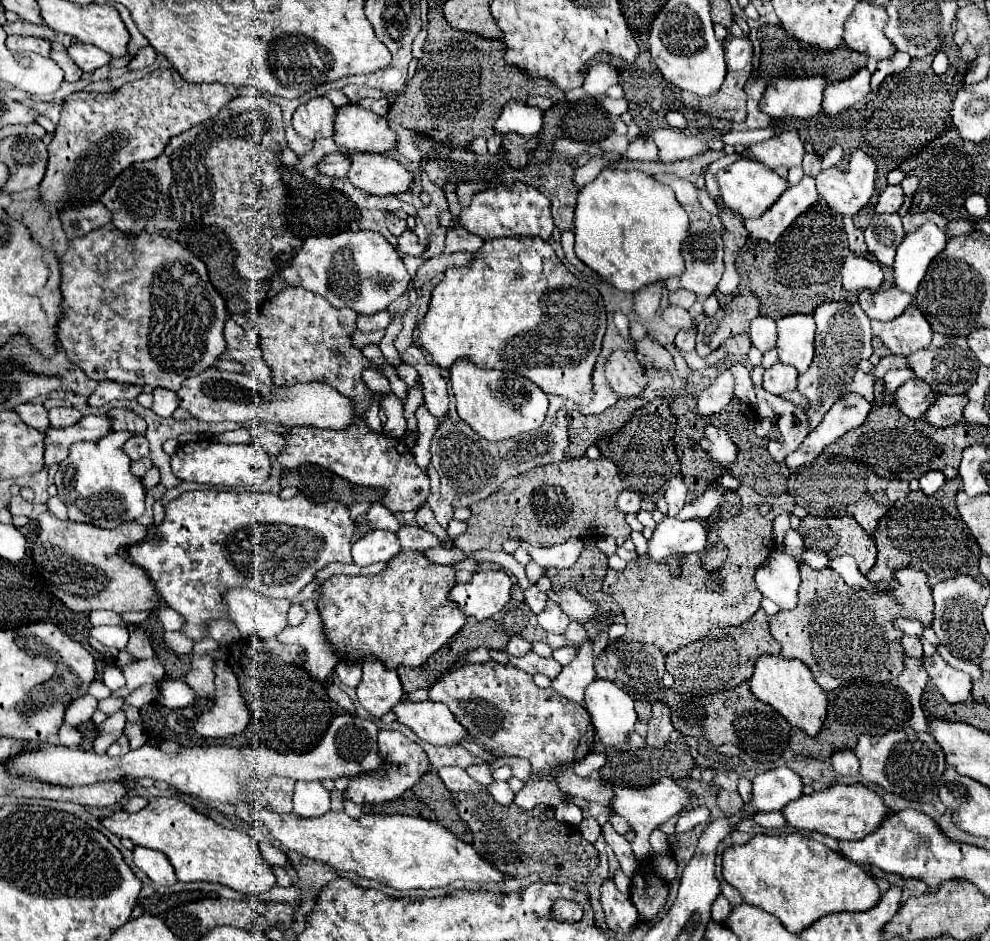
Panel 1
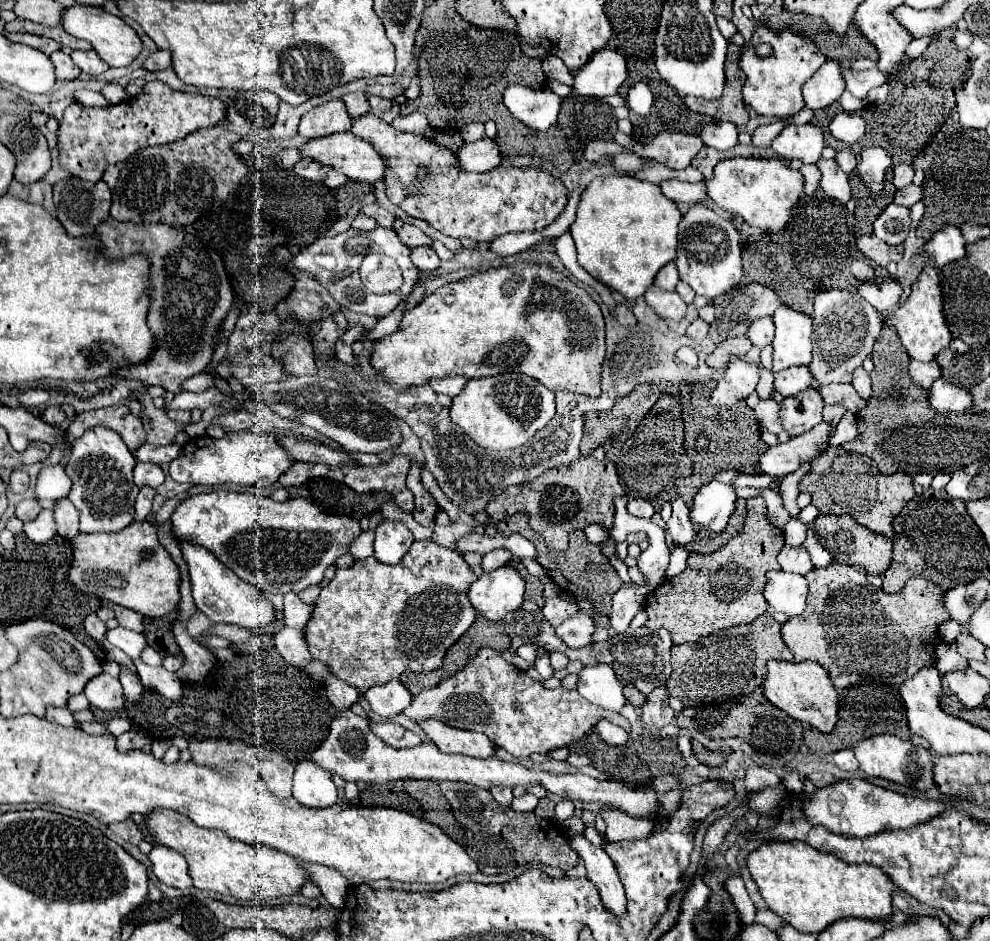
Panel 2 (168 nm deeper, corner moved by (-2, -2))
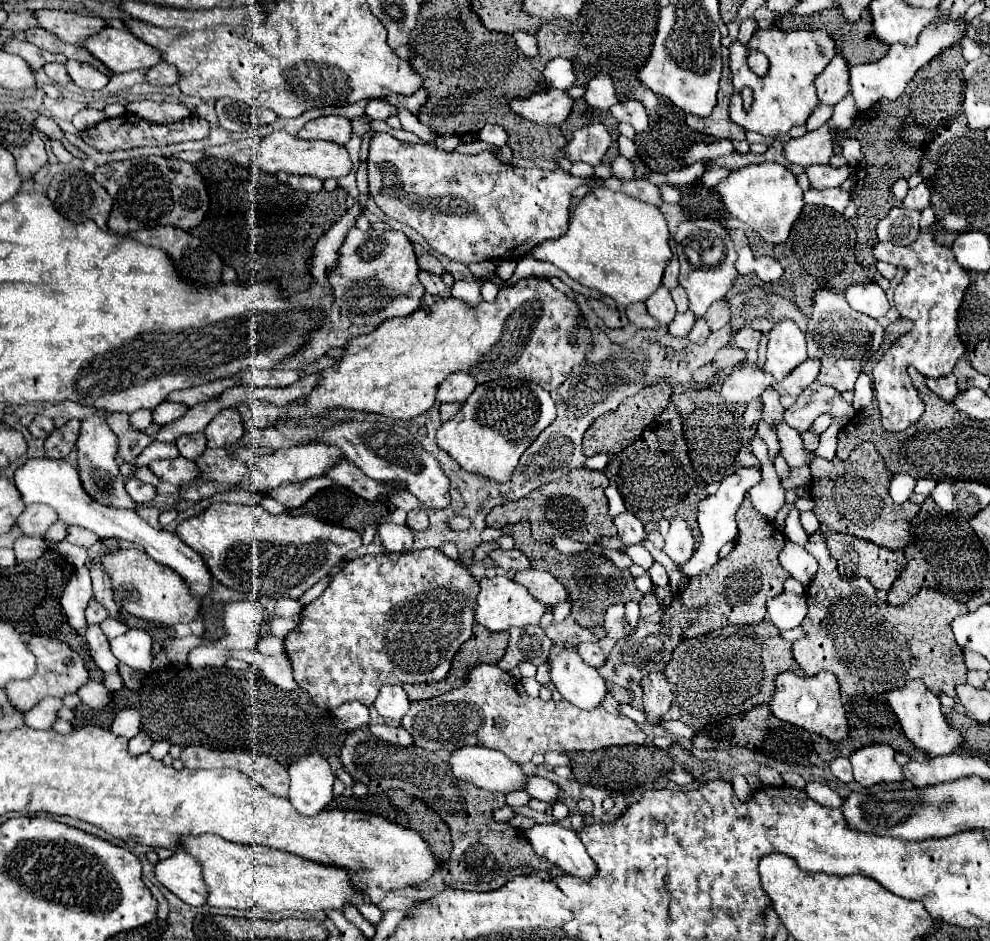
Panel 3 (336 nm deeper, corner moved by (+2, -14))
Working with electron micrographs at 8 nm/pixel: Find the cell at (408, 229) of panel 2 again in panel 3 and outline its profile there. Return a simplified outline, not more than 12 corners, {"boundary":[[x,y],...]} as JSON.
{"boundary":[[429,252],[417,254],[423,270],[443,274],[443,264]]}

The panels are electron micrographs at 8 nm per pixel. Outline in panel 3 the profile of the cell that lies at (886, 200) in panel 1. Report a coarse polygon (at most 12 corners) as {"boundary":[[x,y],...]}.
{"boundary":[[925,184],[909,190],[903,208],[925,210],[929,188]]}

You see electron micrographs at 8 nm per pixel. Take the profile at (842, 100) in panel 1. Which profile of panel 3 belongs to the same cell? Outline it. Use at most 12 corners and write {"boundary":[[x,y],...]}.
{"boundary":[[963,20],[927,26],[915,46],[851,68],[859,110],[897,100],[913,74],[959,44]]}

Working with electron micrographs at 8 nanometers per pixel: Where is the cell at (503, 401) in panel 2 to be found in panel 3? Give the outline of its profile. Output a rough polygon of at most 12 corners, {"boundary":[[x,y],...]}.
{"boundary":[[535,382],[479,384],[437,430],[461,468],[511,480],[553,420]]}

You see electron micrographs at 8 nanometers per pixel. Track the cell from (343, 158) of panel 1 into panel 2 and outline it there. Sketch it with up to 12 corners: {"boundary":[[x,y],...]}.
{"boundary":[[301,158],[293,172],[311,182],[323,182],[331,168]]}

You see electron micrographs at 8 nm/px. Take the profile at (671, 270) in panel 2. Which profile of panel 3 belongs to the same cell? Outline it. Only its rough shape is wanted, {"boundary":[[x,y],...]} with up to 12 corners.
{"boundary":[[677,256],[667,264],[663,274],[663,286],[673,290],[679,276]]}

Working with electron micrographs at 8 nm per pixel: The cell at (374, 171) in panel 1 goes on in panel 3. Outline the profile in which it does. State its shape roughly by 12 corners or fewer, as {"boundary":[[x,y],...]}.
{"boundary":[[275,132],[255,162],[275,174],[343,178],[351,156],[343,144],[305,142]]}

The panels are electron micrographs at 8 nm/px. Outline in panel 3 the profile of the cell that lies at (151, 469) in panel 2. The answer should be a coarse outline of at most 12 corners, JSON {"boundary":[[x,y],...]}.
{"boundary":[[135,480],[125,482],[129,496],[141,506],[155,498],[155,486]]}

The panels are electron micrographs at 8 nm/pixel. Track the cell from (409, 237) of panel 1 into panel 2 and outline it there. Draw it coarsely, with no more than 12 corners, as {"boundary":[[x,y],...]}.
{"boundary":[[413,248],[411,260],[419,272],[441,266],[433,248]]}

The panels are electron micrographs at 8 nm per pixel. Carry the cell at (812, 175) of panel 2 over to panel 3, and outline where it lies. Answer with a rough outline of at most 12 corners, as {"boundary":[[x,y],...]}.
{"boundary":[[841,187],[807,190],[805,204],[843,214],[851,196]]}

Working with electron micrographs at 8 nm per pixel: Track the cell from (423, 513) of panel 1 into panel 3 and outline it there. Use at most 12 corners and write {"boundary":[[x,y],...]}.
{"boundary":[[415,508],[407,514],[411,530],[425,530],[429,526],[427,512]]}

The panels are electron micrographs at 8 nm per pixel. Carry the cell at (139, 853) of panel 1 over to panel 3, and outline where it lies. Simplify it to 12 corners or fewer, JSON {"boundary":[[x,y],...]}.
{"boundary":[[175,852],[155,866],[155,880],[185,904],[203,906],[199,862]]}

